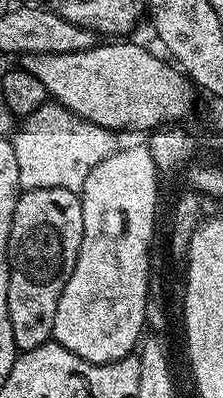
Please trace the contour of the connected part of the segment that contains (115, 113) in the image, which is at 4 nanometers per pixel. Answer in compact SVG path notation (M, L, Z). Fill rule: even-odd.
M115 39L65 55L25 53L21 68L45 83L48 98L106 129L154 131L168 123L182 122L179 120L189 116L195 105L197 89L191 78L174 64L166 65L157 54L129 42Z

